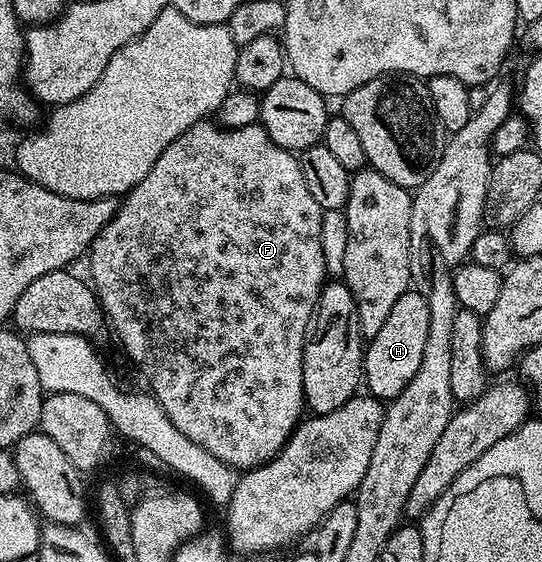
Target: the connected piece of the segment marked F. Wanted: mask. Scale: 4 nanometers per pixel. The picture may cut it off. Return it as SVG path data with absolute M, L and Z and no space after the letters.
M211 119L200 120L186 130L162 154L158 162L150 166L150 174L138 182L119 201L114 218L102 226L86 253L88 268L92 271L90 283L100 301L107 323L112 323L116 336L128 356L140 367L148 379L151 395L166 410L170 422L190 438L198 442L202 450L210 450L214 458L226 462L234 470L256 468L273 460L301 423L306 412L302 358L304 342L310 331L312 317L316 315L316 303L326 283L326 269L322 254L322 218L325 211L314 202L306 178L302 178L302 166L293 153L275 144L266 134L264 125L257 122L241 128L225 128Z

